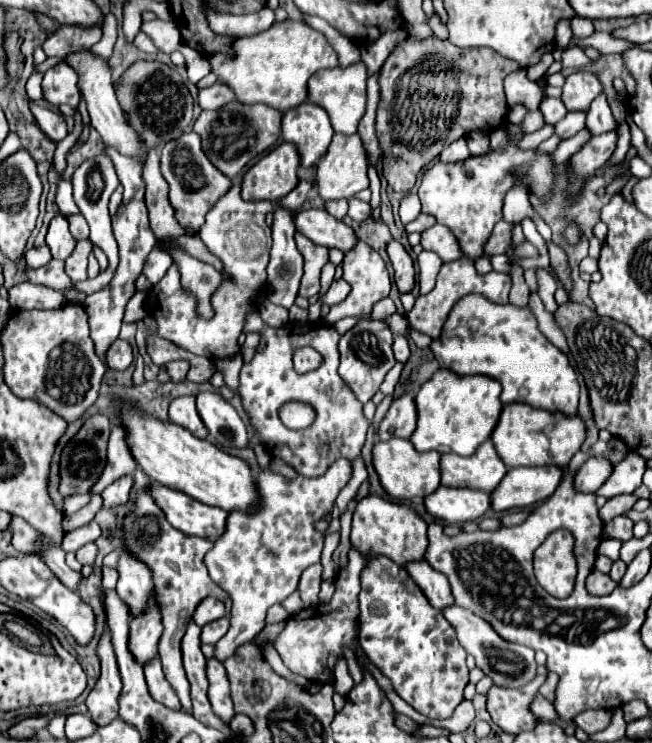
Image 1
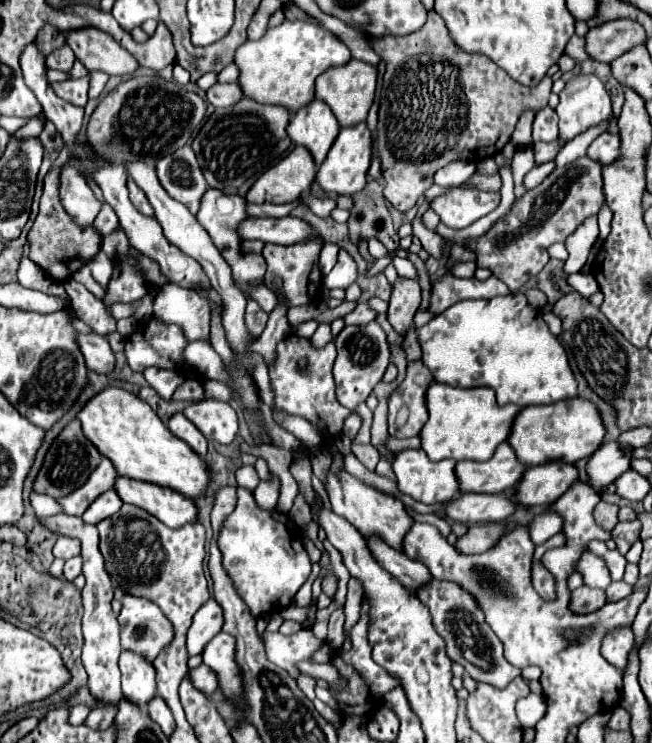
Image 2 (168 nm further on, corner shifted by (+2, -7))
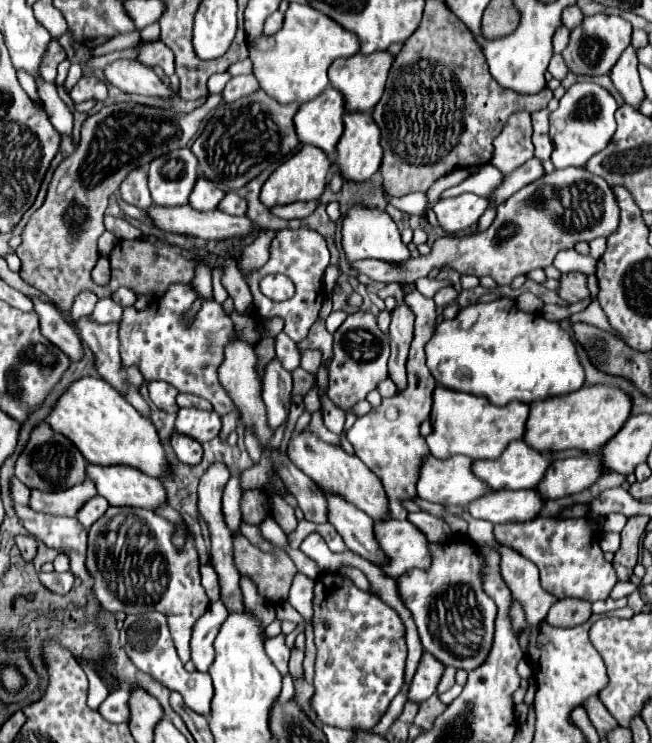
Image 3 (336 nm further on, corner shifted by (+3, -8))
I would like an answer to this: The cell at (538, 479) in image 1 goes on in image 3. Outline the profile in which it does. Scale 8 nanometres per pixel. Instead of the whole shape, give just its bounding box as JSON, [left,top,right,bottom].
[536,456,600,500]

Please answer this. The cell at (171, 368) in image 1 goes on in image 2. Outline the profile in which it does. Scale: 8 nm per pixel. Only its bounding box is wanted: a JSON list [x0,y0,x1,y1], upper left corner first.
[173,381,205,401]

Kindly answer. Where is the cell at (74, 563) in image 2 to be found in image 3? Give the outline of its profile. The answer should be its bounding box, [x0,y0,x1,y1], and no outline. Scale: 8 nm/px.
[40,572,74,594]

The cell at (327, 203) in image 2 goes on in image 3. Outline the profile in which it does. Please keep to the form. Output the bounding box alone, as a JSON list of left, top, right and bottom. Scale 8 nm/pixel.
[272,202,318,218]

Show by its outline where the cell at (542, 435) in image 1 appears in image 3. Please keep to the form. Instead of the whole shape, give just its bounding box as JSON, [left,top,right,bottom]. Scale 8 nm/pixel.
[524,386,630,452]

